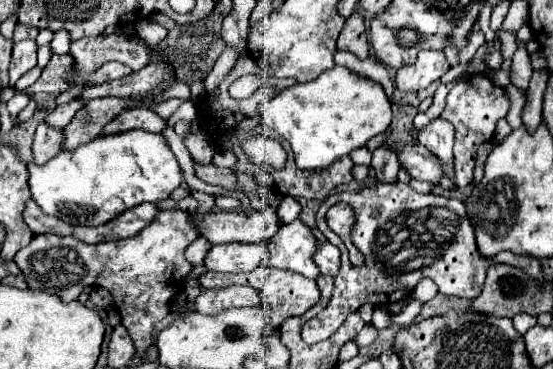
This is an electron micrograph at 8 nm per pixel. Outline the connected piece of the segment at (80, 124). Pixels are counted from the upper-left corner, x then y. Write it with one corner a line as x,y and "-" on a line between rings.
104,97
88,101
74,119
64,127
64,151
74,151
82,143
90,143
96,139
102,131
102,127
114,119
120,111
124,111
134,99
116,99
116,97

